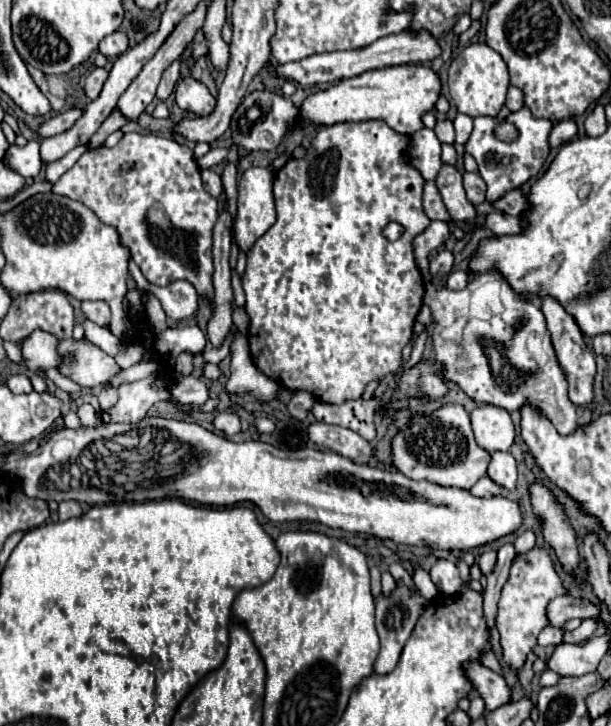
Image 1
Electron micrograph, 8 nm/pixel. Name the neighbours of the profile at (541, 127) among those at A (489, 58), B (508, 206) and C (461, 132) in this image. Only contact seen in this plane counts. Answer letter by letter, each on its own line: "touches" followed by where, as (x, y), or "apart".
A: touches (485, 116)
B: touches (505, 194)
C: touches (471, 132)

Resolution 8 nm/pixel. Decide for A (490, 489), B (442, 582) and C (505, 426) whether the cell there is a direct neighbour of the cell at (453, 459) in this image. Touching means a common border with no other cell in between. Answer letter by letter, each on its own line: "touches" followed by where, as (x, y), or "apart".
A: touches (477, 481)
B: apart
C: touches (475, 437)

